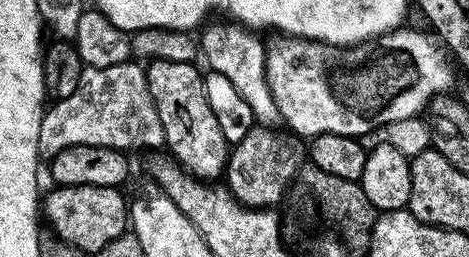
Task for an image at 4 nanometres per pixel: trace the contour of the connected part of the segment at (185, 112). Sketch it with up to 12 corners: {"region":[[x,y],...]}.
{"region":[[190,60],[151,61],[165,149],[195,179],[226,169],[228,143]]}

